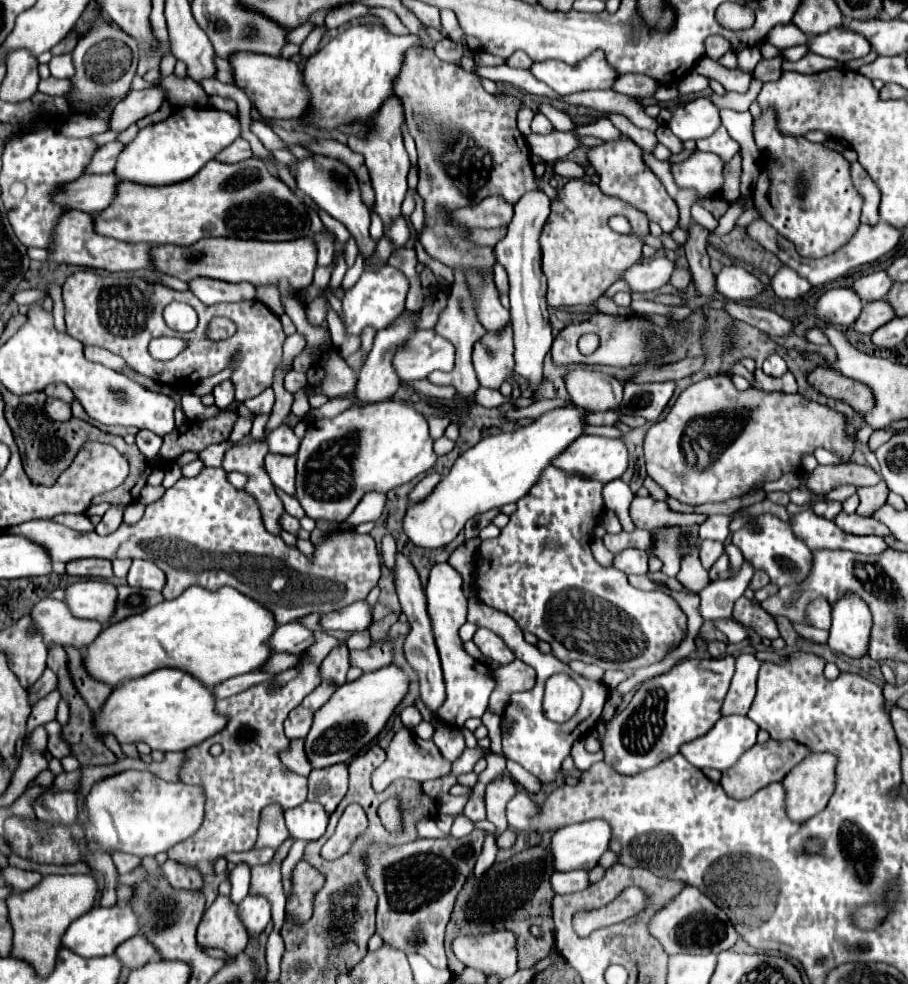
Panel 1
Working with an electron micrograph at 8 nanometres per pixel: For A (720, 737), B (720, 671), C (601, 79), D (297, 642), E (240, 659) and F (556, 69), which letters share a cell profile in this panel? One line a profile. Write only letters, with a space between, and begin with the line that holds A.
A
B
C F
D
E

